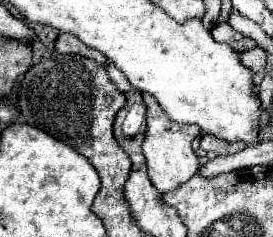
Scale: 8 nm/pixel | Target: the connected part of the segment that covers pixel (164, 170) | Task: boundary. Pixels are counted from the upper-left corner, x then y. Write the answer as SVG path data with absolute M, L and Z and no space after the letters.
M143 94L143 100L147 106L147 132L145 132L145 140L141 148L147 160L147 174L153 186L161 194L165 194L165 192L175 190L181 182L187 182L197 172L199 160L195 152L191 150L191 142L201 134L201 130L199 126L185 126L185 124L177 124L169 120L151 94Z

